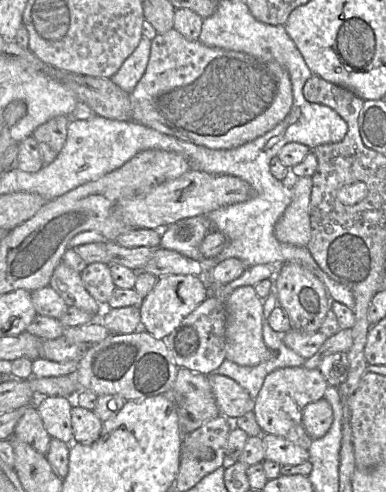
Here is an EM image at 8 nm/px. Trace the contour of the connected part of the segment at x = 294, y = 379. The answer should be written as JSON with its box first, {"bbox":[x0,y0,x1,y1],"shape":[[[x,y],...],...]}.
{"bbox":[252,366,328,450],"shape":[[[303,366],[285,367],[269,373],[254,400],[252,410],[262,432],[281,436],[308,450],[313,439],[303,426],[303,410],[309,403],[323,398],[328,385],[319,369],[307,369]]]}

